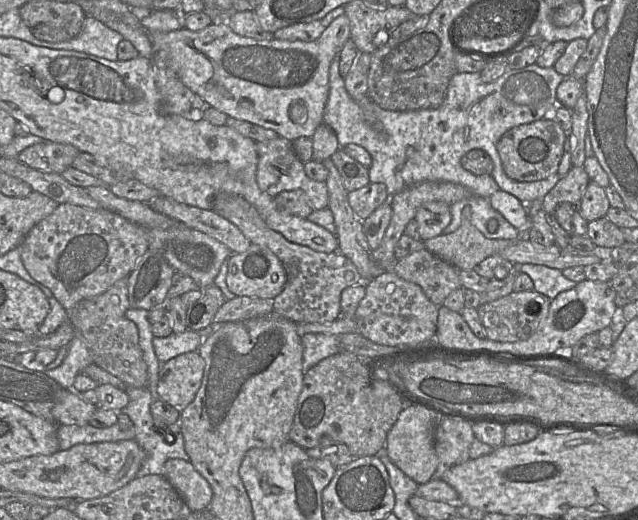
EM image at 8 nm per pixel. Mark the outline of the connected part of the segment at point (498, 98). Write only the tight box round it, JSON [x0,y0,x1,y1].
[323,53,565,203]

